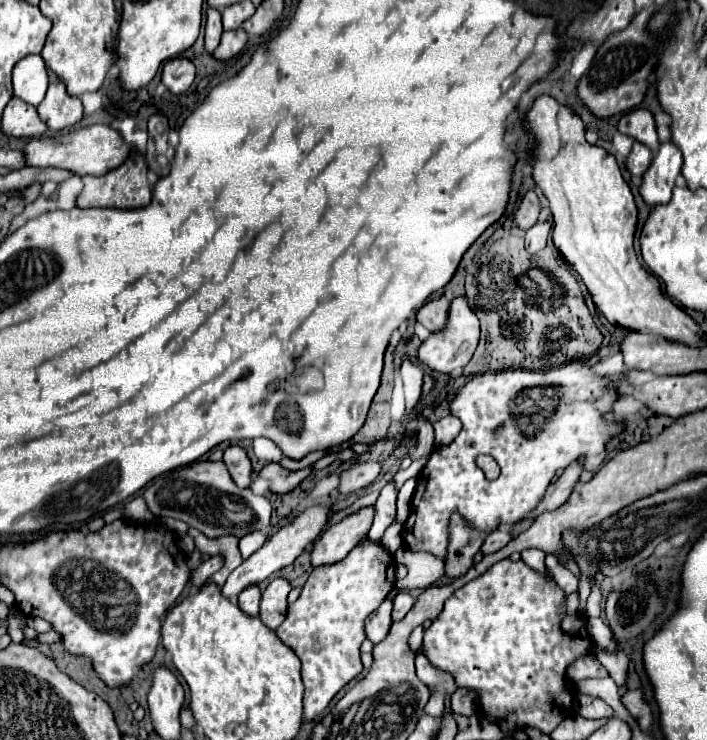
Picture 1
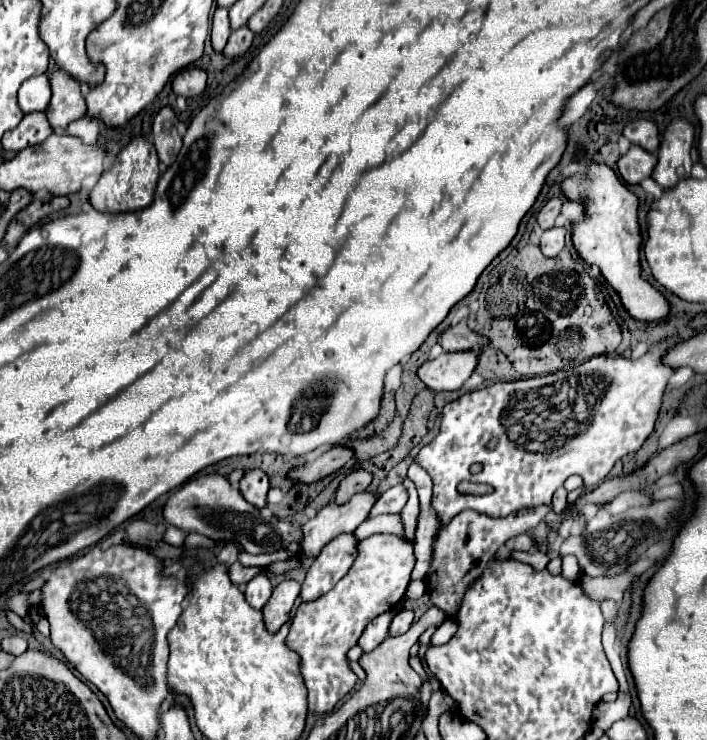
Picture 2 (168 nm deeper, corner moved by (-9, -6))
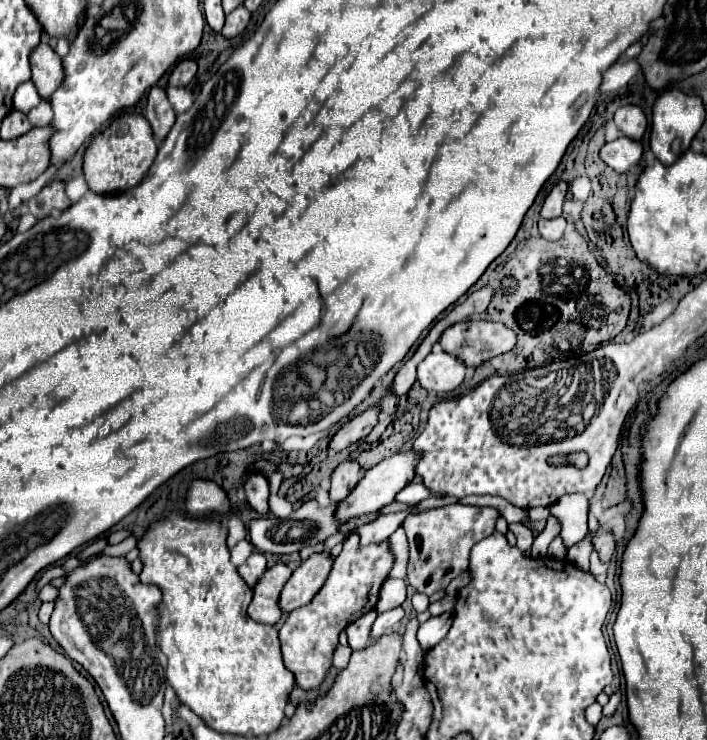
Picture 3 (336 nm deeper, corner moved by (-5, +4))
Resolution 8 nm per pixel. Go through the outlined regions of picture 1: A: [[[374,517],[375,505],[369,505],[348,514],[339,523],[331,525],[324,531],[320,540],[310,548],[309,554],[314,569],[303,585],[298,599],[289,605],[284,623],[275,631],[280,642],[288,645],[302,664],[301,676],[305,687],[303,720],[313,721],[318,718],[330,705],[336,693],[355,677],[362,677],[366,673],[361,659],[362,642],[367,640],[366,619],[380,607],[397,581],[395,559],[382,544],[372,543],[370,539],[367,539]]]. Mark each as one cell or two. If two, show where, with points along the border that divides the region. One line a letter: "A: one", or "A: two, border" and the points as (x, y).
A: two, border (366, 538), (356, 544), (339, 560), (328, 564), (319, 564), (314, 568)

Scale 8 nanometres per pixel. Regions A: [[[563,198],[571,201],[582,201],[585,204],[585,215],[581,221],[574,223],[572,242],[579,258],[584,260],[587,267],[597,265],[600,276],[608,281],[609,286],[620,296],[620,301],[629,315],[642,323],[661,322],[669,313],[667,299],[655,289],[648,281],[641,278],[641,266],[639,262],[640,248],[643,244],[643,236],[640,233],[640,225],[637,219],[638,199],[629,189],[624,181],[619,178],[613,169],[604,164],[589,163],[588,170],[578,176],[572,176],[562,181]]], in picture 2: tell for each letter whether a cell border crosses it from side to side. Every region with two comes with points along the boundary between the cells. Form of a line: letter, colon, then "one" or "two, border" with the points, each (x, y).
A: one

